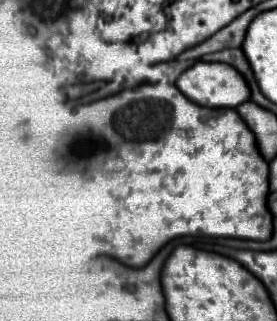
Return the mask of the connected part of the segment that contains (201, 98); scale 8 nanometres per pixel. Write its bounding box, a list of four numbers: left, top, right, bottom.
[176,61,250,107]

